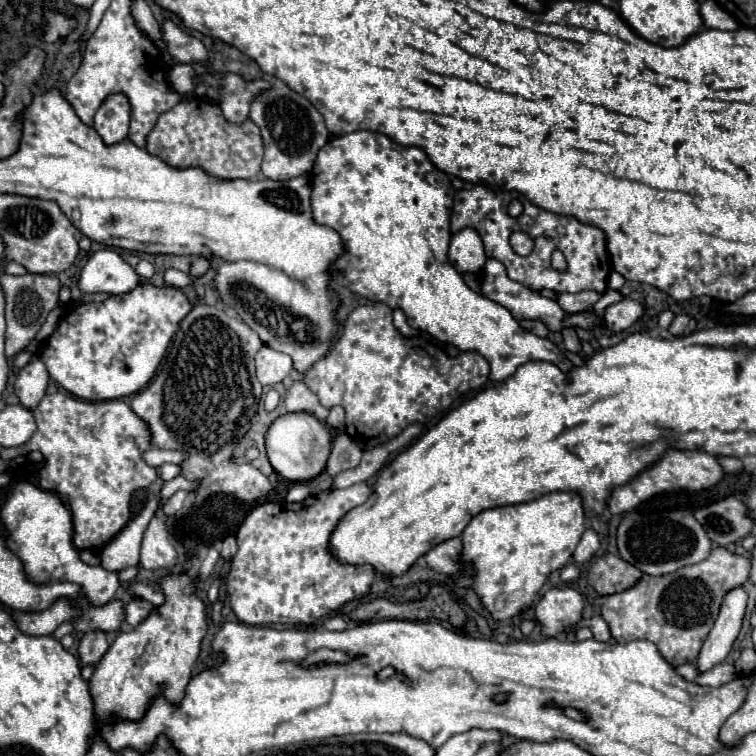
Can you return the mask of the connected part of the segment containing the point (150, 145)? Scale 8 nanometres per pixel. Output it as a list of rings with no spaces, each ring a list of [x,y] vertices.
[[[195,98],[191,102],[179,102],[157,120],[147,136],[147,152],[173,168],[197,166],[219,180],[251,180],[261,170],[263,140],[259,128],[251,120],[245,124],[229,124],[219,106],[205,98]]]

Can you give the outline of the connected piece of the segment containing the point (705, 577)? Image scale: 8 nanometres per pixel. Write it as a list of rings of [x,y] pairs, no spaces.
[[[715,546],[709,558],[699,564],[679,568],[679,572],[671,572],[667,576],[643,574],[639,584],[627,588],[625,592],[599,596],[595,598],[595,604],[599,606],[599,614],[617,642],[645,638],[659,648],[661,656],[671,666],[691,664],[697,660],[703,640],[713,628],[723,596],[733,588],[745,586],[749,582],[749,570],[749,558],[733,554],[723,546]]]

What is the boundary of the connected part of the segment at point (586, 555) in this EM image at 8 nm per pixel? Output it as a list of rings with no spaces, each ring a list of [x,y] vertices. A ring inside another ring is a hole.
[[[587,528],[581,536],[581,542],[575,548],[575,554],[573,554],[575,562],[580,564],[587,562],[597,552],[597,548],[599,548],[599,536],[595,534],[593,528]]]

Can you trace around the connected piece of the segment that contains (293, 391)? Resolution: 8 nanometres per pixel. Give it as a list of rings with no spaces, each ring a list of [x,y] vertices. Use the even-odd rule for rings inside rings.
[[[301,380],[293,382],[293,386],[285,392],[283,408],[287,412],[309,412],[309,414],[317,416],[321,422],[325,422],[325,418],[329,414],[329,410],[325,406],[321,406],[319,398]]]

